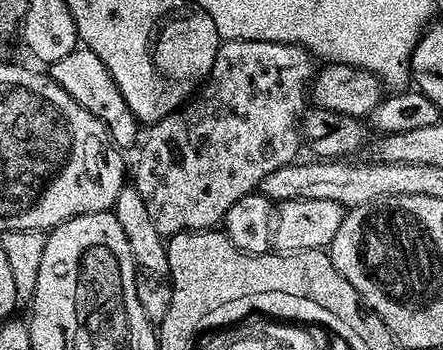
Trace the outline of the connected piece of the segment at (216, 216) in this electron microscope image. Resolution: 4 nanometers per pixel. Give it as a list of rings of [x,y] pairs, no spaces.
[[[263,40],[219,43],[209,79],[189,102],[145,129],[138,165],[132,168],[133,187],[146,200],[152,223],[163,238],[221,225],[232,202],[251,195],[272,170],[299,159],[300,117],[308,108],[308,85],[315,71],[310,53],[295,44]]]

